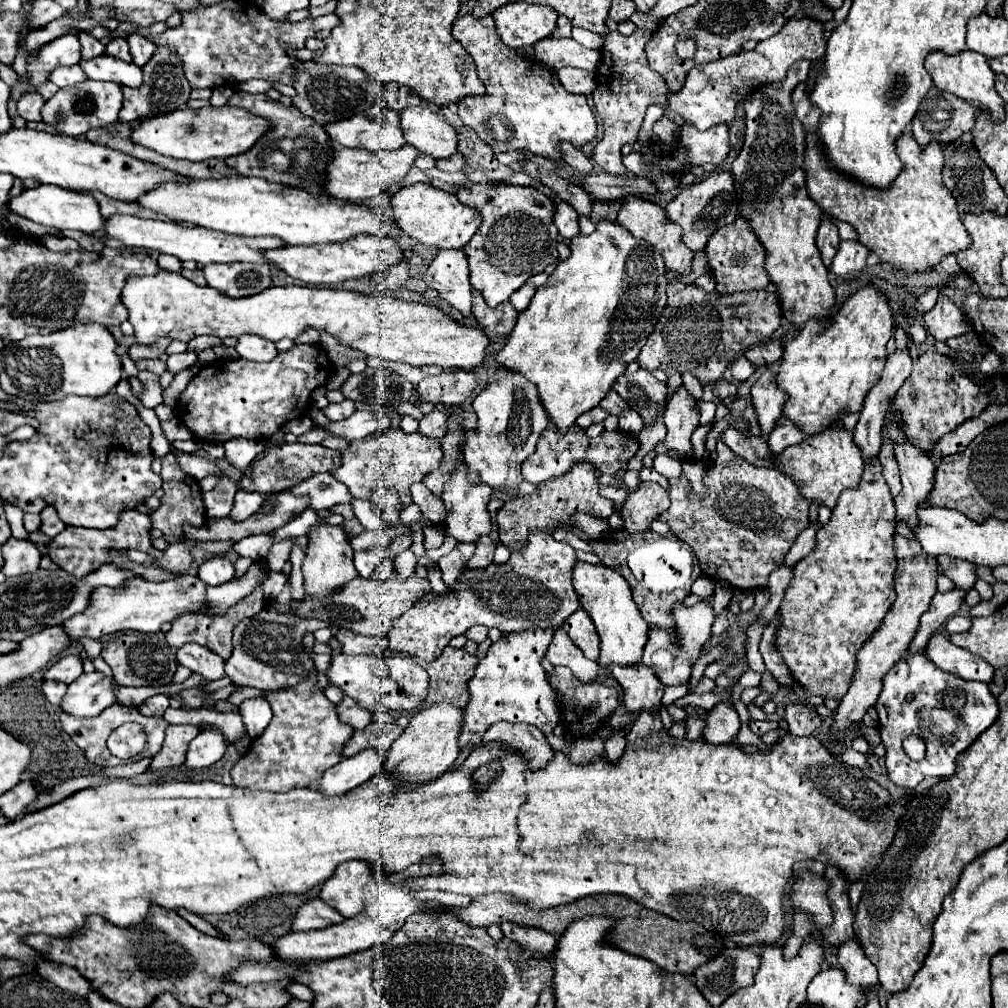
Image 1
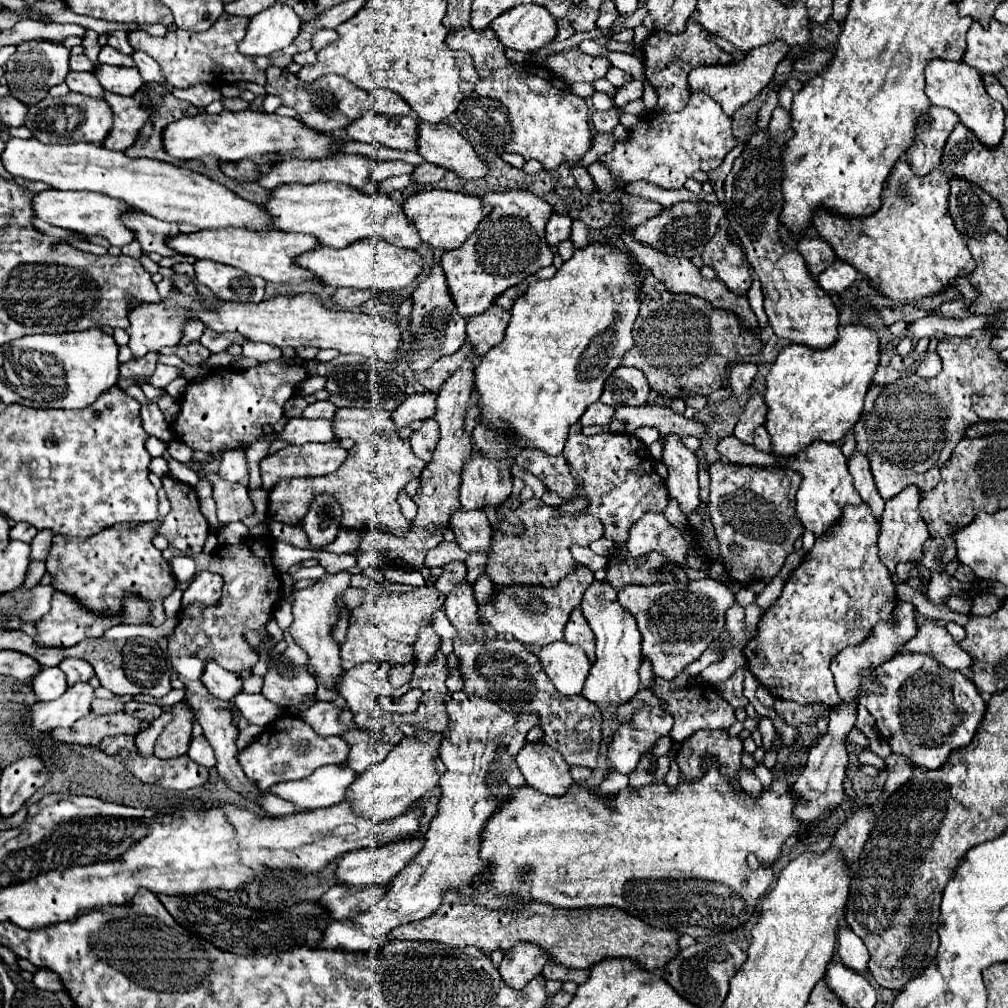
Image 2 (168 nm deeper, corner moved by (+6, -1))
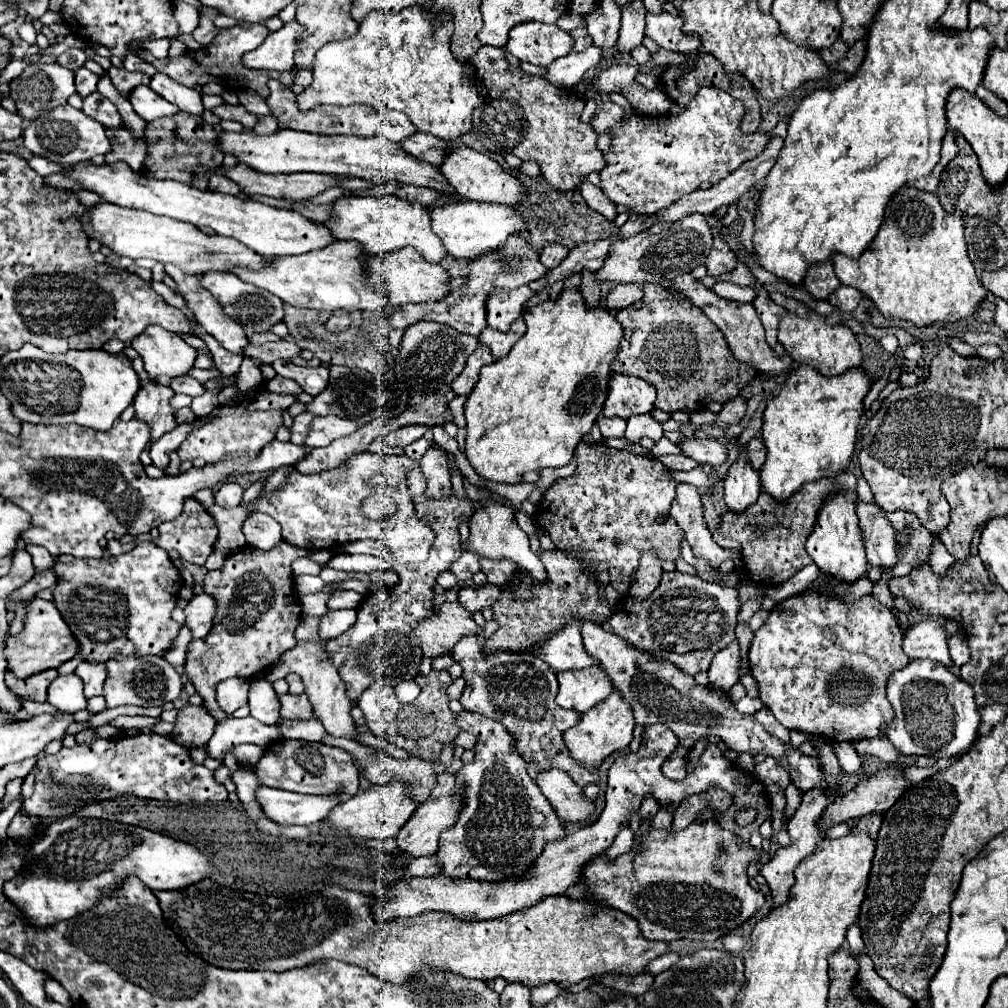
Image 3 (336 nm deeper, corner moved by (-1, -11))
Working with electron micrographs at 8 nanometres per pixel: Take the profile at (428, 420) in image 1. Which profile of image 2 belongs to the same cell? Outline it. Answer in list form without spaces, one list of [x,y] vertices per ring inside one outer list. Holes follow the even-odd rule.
[[[425,420],[421,430],[415,430],[409,438],[415,456],[423,458],[425,462],[431,462],[435,446],[439,442],[439,424],[437,420]]]

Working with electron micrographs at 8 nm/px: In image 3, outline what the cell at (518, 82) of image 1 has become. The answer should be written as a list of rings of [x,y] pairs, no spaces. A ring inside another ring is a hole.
[[[482,46],[468,60],[476,78],[482,78],[484,102],[472,114],[476,138],[484,148],[498,156],[518,156],[540,164],[542,176],[558,190],[578,188],[590,172],[600,172],[606,164],[604,154],[596,146],[592,124],[580,120],[584,100],[568,88],[558,88],[546,78],[526,74],[522,68],[508,64],[506,50]]]

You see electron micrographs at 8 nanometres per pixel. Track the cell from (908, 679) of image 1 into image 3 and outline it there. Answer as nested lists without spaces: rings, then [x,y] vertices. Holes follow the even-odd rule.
[[[912,660],[902,670],[896,670],[888,678],[888,700],[894,708],[894,718],[882,726],[882,732],[904,756],[952,760],[968,752],[978,738],[982,718],[974,702],[974,690],[938,662]]]

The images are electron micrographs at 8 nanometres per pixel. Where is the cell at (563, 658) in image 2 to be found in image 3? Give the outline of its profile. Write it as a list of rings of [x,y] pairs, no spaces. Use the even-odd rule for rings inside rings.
[[[586,668],[586,670],[570,670],[558,672],[560,692],[556,702],[562,708],[572,708],[576,712],[586,712],[590,706],[598,704],[612,692],[612,682],[600,668]]]

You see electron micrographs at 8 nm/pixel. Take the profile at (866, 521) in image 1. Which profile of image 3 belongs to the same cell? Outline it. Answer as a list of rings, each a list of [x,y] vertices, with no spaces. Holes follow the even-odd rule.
[[[808,588],[774,606],[766,624],[754,632],[750,646],[750,672],[758,682],[760,700],[772,710],[776,720],[788,730],[800,730],[814,736],[826,736],[830,742],[854,742],[880,736],[880,726],[894,716],[886,698],[886,680],[894,670],[910,662],[902,652],[902,636],[896,614],[880,604],[872,594],[854,602],[838,598],[830,588]]]

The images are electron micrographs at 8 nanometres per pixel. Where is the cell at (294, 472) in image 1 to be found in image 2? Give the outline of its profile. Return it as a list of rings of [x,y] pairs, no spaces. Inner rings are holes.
[[[339,440],[325,444],[285,446],[261,462],[263,486],[269,490],[283,478],[311,478],[331,474],[343,464],[345,458],[347,450],[339,444]]]

